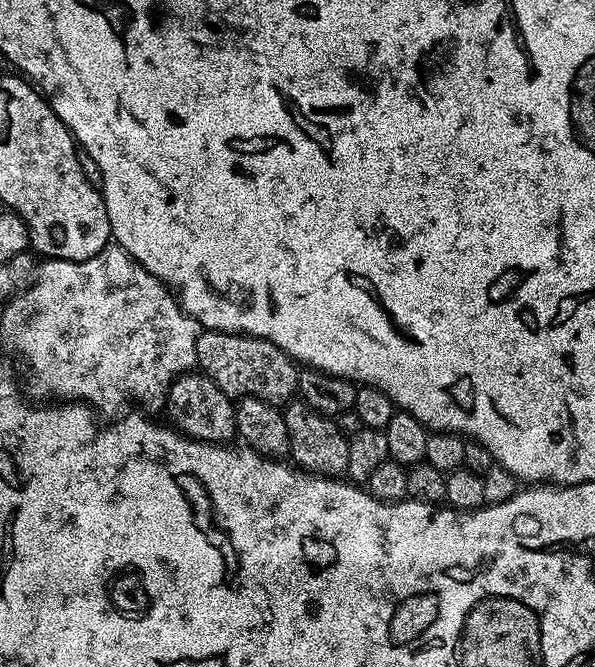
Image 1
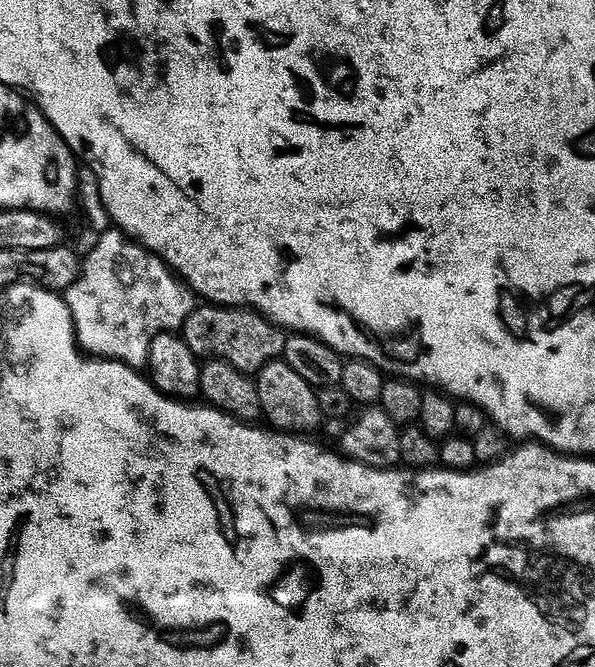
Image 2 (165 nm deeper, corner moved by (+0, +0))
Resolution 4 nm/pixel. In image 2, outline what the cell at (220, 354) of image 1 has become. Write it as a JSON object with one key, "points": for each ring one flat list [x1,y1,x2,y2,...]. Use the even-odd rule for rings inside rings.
{"points":[[201,303,185,320,182,335,197,358,219,358,233,364,239,372,255,374,266,362,283,353,285,329,261,316,254,308,227,304]]}

